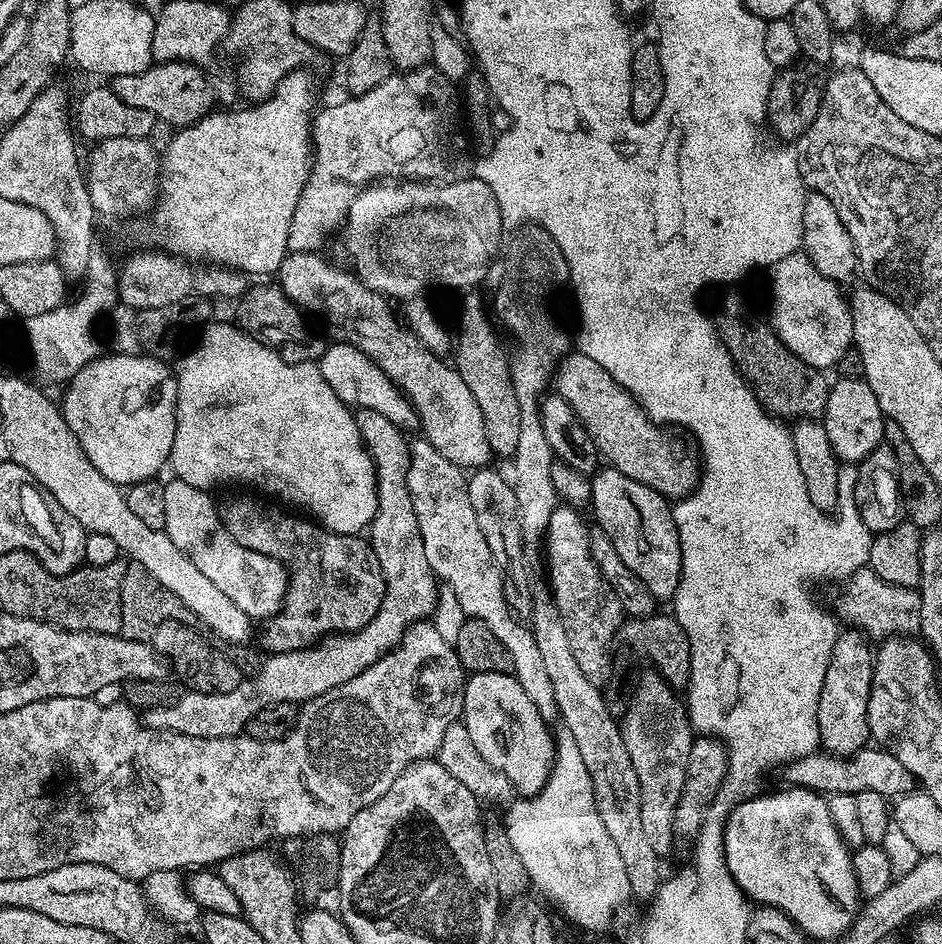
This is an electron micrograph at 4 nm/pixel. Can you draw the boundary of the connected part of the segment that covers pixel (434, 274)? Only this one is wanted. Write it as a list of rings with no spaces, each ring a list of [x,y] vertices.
[[[475,178],[455,182],[373,182],[361,188],[350,202],[346,224],[356,279],[385,298],[397,296],[400,302],[419,297],[423,288],[468,290],[476,286],[488,272],[492,248],[499,246],[502,229],[494,194]]]

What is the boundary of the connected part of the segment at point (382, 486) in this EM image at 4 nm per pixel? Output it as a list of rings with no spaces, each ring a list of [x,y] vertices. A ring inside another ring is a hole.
[[[357,407],[354,415],[360,437],[364,447],[368,449],[376,472],[378,506],[371,522],[376,525],[376,540],[416,540],[416,533],[419,532],[418,522],[414,518],[414,506],[410,502],[408,484],[404,480],[410,455],[406,440],[404,444],[405,435],[390,422],[390,418],[378,414],[378,410]]]

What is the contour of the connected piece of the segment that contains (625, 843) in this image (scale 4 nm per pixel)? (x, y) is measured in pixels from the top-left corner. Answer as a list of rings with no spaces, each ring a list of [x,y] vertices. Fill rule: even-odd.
[[[535,581],[531,589],[530,627],[554,689],[559,719],[569,727],[574,735],[574,742],[581,751],[582,762],[590,773],[595,806],[606,832],[613,839],[614,846],[617,846],[618,854],[622,857],[632,897],[636,902],[651,903],[662,883],[662,862],[653,848],[653,843],[646,839],[642,825],[640,783],[628,750],[624,746],[619,721],[613,718],[599,685],[591,683],[586,674],[579,669],[578,662],[574,661],[570,642],[567,641],[566,628],[562,625],[561,614],[549,585],[545,581]]]

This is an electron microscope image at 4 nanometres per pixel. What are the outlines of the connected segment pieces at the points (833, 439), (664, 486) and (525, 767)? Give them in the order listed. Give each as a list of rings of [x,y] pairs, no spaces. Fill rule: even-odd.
[[[840,380],[829,387],[822,423],[829,435],[830,445],[841,461],[865,460],[883,441],[885,419],[884,411],[878,406],[878,398],[874,398],[874,390],[867,380]]]
[[[579,350],[569,351],[559,361],[558,367],[554,372],[555,395],[564,399],[570,406],[570,410],[574,410],[574,414],[590,434],[594,446],[600,451],[601,457],[605,461],[609,460],[613,464],[609,465],[619,475],[623,476],[625,480],[633,480],[644,484],[647,488],[653,488],[664,498],[668,496],[683,498],[692,492],[700,479],[702,461],[695,443],[683,431],[671,432],[668,429],[671,427],[657,423],[605,368],[598,366],[598,362],[594,362],[594,358],[590,358],[586,353]]]
[[[473,672],[467,677],[464,686],[464,710],[462,723],[469,731],[470,739],[478,748],[478,753],[493,768],[508,780],[513,789],[515,787],[524,798],[537,796],[548,781],[552,773],[554,759],[554,736],[549,725],[539,716],[534,703],[522,692],[522,688],[514,675],[509,673]]]

